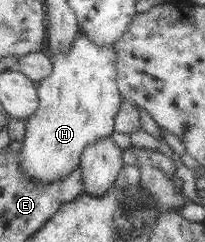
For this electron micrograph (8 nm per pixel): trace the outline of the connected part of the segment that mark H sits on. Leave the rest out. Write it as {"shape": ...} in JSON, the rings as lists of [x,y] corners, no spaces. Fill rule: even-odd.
{"shape":[[[82,30],[71,41],[65,52],[54,52],[53,65],[48,77],[42,78],[37,87],[39,105],[26,123],[25,139],[20,149],[20,167],[28,177],[37,182],[51,182],[66,178],[79,168],[82,153],[88,144],[98,143],[115,131],[114,119],[124,99],[117,89],[116,52],[112,46],[96,45]]]}

